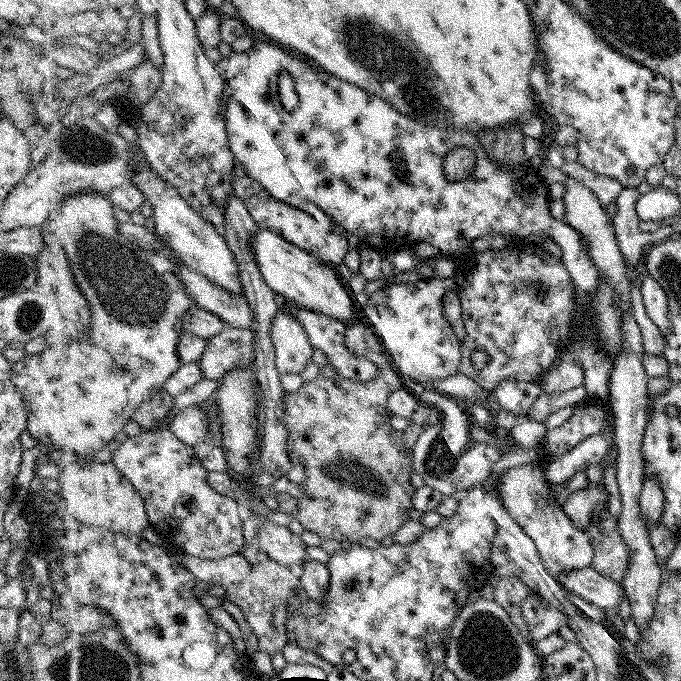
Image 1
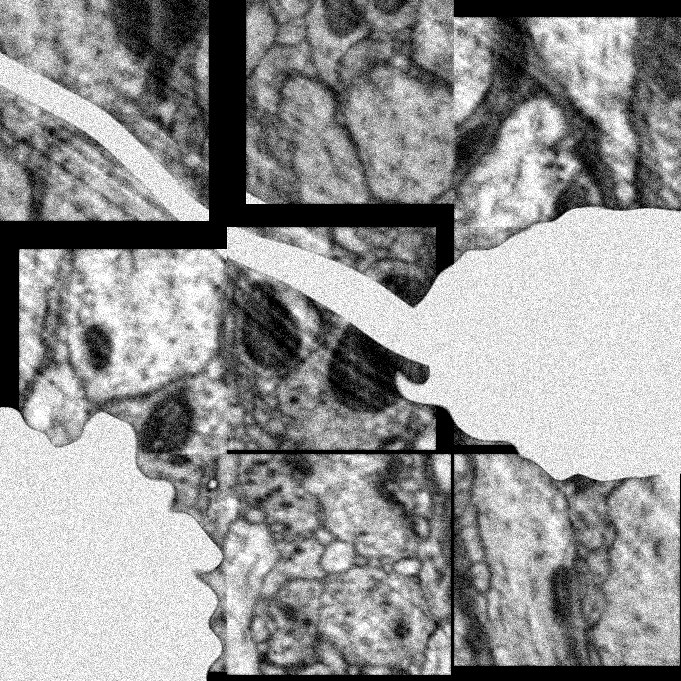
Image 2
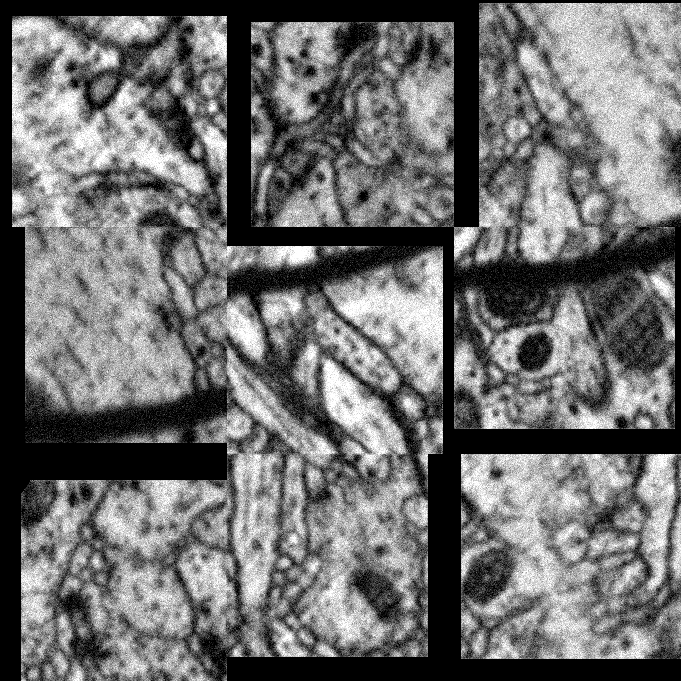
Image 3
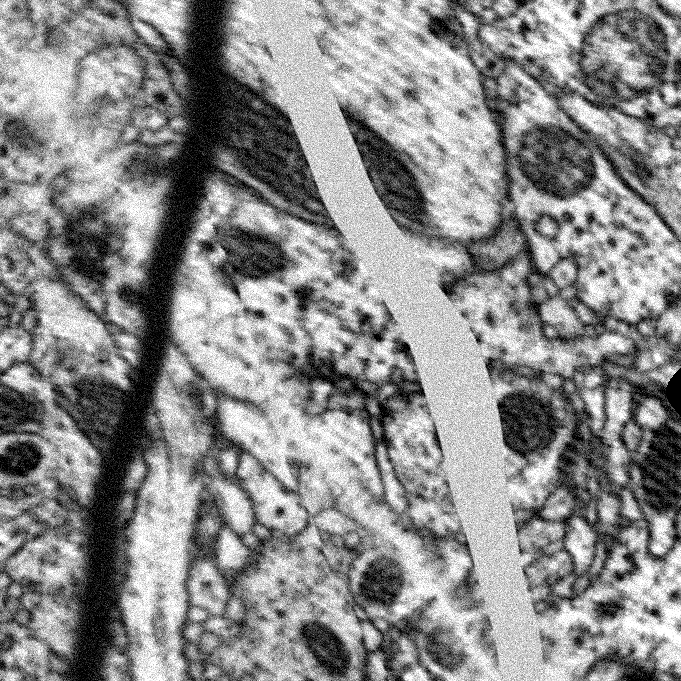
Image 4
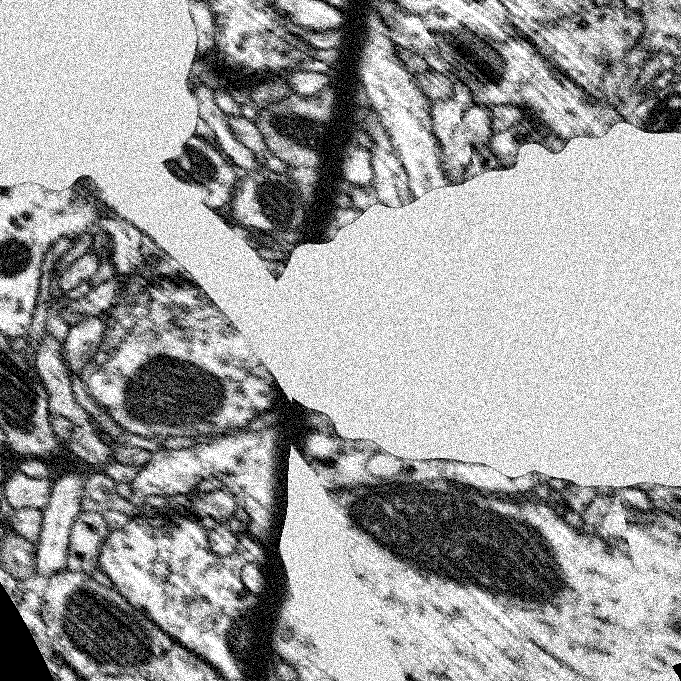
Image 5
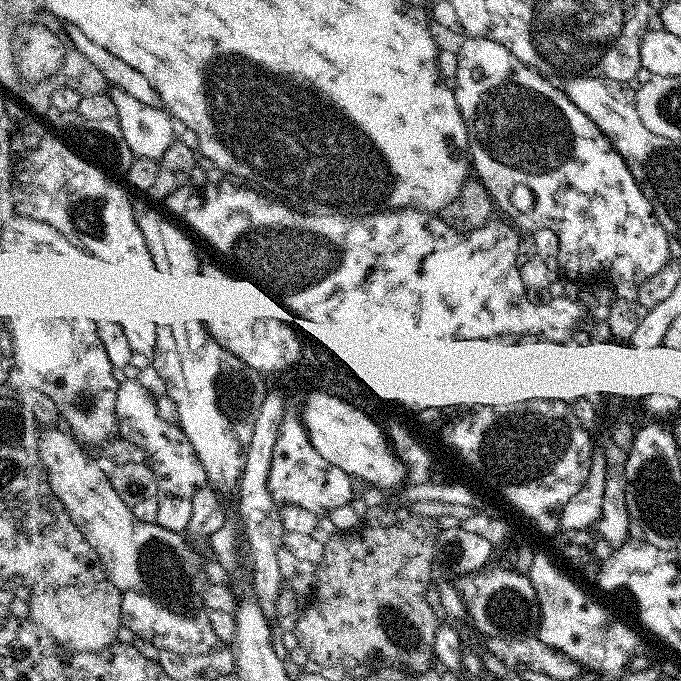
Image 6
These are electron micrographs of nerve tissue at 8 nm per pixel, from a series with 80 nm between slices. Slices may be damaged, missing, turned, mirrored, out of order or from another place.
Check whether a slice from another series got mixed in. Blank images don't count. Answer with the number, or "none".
2

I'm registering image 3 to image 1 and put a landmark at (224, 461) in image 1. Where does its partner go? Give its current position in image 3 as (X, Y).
(231, 538)

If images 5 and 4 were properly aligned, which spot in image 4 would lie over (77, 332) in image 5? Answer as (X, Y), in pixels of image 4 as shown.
(578, 512)

